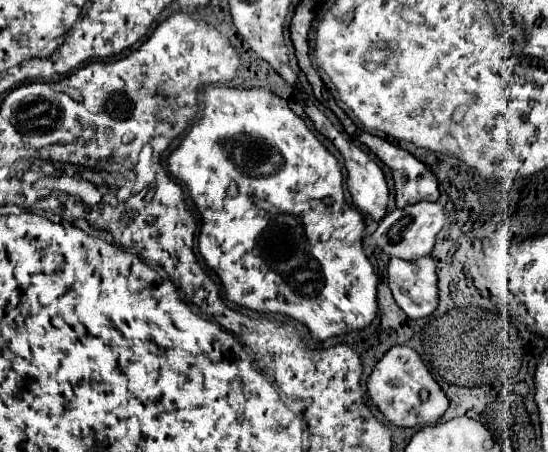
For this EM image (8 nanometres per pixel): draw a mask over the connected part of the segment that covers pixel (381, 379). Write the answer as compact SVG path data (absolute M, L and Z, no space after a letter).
M393 346L377 362L367 380L367 394L371 402L379 408L379 412L385 416L385 420L401 428L437 424L449 406L447 396L423 364L421 356L409 346Z

